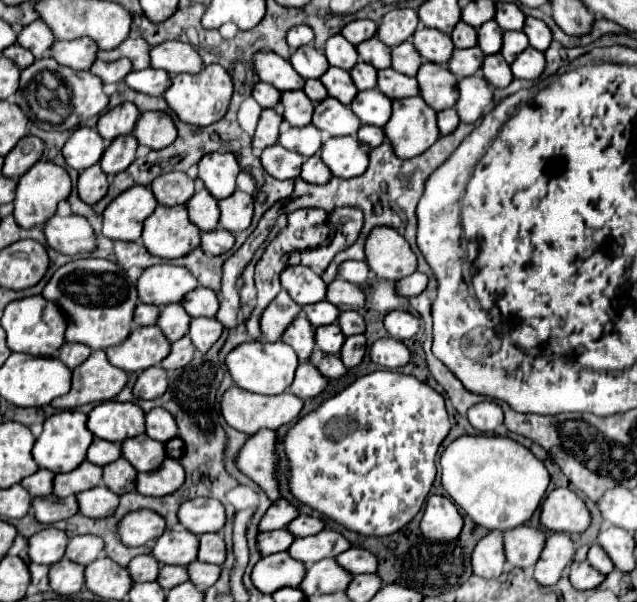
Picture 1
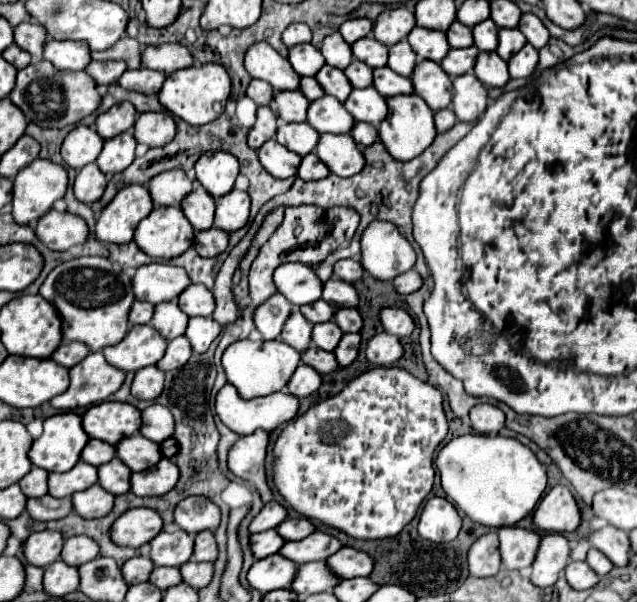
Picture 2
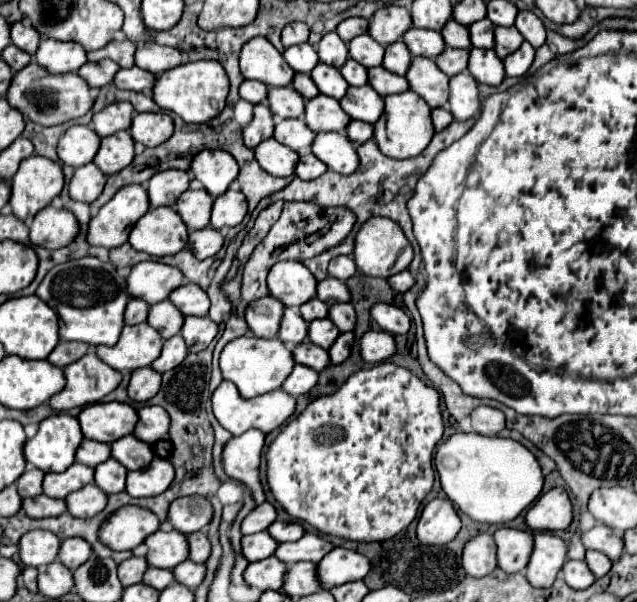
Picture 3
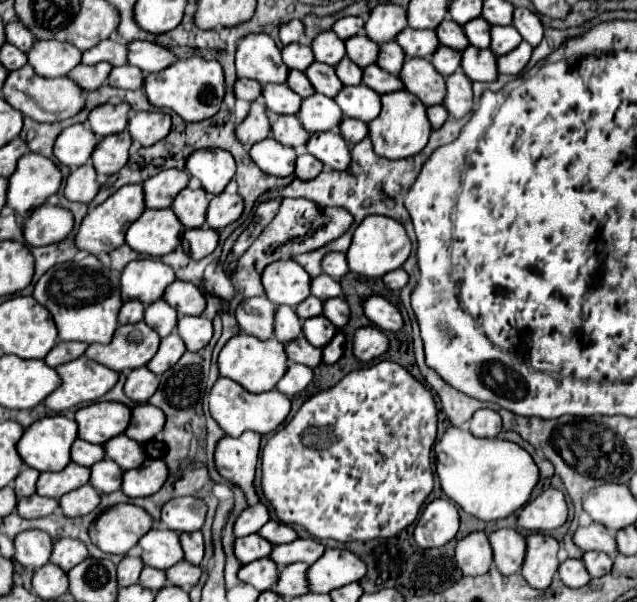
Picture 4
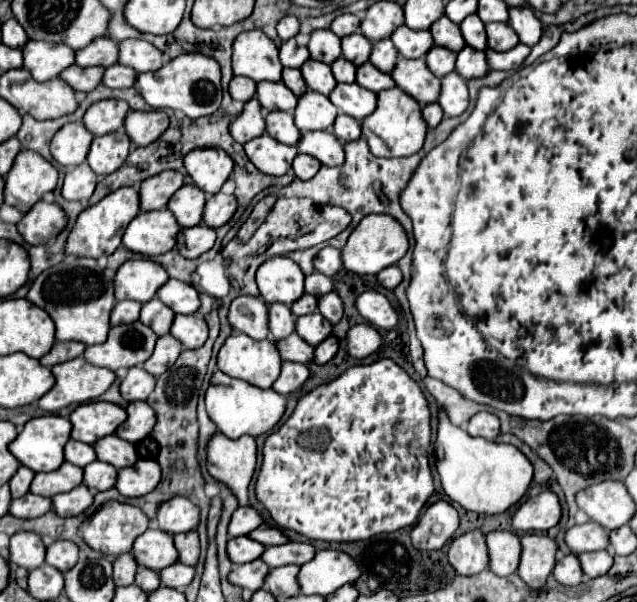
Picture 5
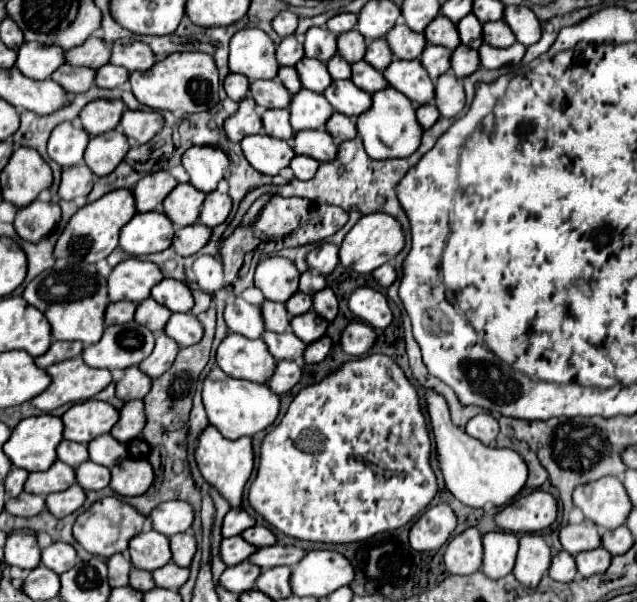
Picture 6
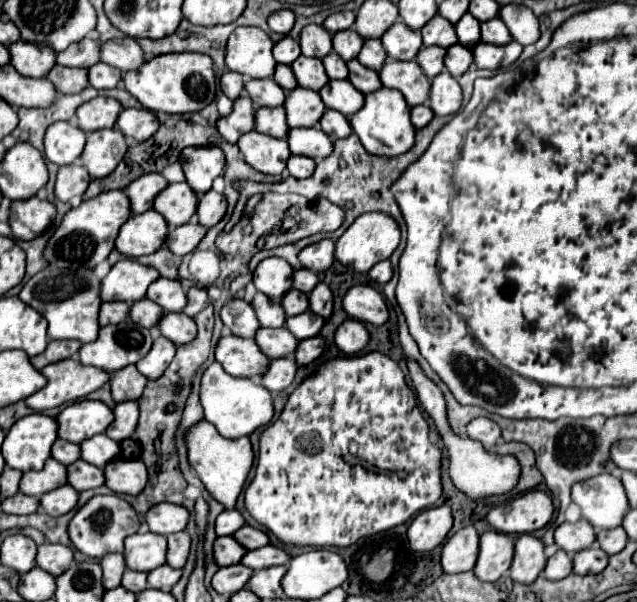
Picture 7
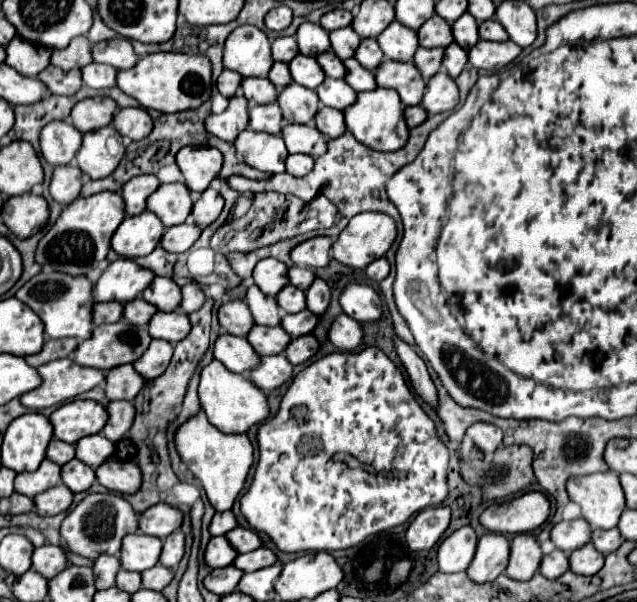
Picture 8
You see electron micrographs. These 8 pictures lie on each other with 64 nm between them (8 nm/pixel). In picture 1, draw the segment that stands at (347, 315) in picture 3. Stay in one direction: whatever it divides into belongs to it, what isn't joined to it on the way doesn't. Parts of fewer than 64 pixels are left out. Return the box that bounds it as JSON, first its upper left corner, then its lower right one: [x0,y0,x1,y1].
[338,312,366,336]

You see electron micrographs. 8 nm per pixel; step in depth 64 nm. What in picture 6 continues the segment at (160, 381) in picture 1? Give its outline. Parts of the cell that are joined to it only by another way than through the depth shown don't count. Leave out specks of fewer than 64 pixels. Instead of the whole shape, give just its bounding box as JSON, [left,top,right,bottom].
[116,366,152,402]

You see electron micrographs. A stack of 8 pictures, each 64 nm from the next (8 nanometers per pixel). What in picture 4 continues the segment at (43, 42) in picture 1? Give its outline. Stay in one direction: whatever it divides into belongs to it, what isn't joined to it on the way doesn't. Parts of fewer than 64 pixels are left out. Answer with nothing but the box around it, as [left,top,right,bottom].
[6,20,34,52]

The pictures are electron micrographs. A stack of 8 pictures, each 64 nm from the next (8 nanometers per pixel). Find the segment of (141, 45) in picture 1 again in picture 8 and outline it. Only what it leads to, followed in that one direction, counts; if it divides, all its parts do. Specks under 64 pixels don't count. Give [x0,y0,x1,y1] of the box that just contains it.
[52,36,92,70]

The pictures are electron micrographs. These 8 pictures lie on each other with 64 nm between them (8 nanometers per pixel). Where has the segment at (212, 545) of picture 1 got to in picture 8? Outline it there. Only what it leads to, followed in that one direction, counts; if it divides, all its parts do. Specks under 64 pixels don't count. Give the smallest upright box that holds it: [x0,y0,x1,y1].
[160,530,186,568]

